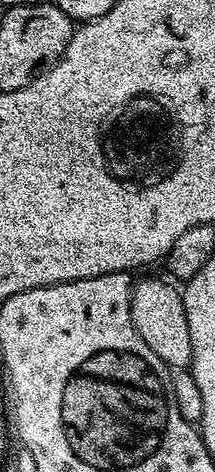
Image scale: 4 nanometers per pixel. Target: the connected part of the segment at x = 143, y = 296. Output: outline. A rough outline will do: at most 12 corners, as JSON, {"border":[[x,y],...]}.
{"border":[[146,277],[130,295],[140,339],[171,370],[192,359],[181,292]]}

